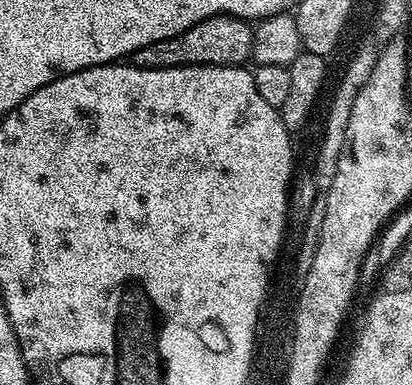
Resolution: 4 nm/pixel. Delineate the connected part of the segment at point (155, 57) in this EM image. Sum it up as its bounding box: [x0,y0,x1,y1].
[132,16,254,68]

